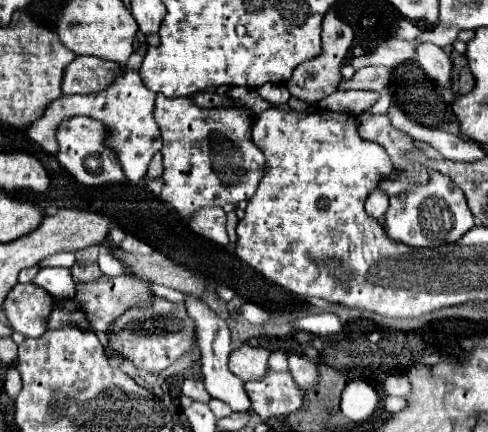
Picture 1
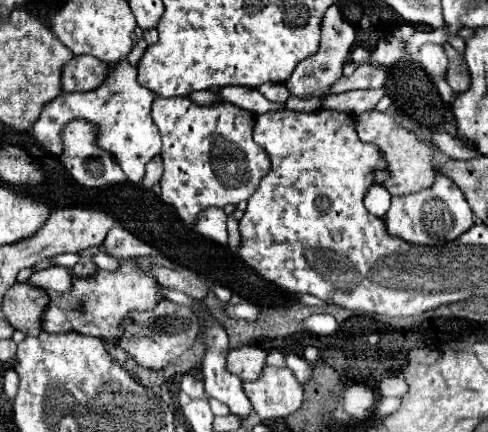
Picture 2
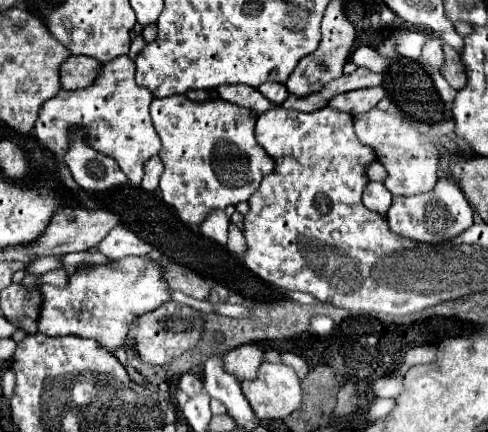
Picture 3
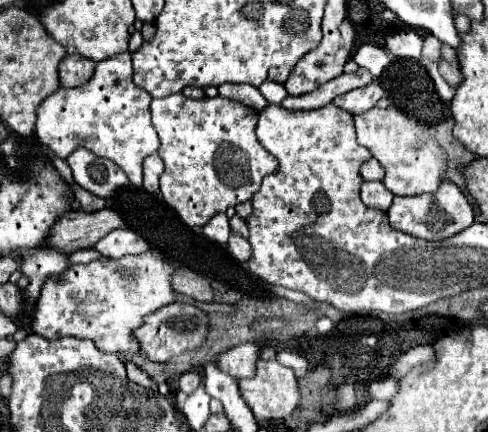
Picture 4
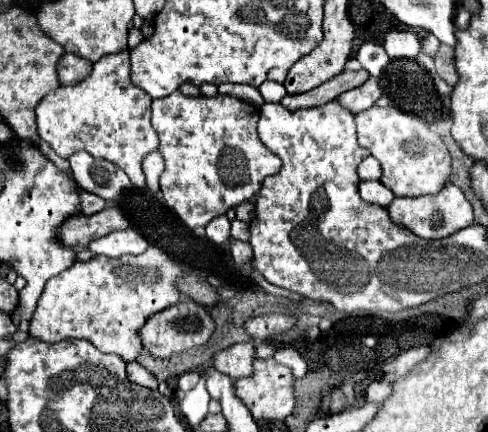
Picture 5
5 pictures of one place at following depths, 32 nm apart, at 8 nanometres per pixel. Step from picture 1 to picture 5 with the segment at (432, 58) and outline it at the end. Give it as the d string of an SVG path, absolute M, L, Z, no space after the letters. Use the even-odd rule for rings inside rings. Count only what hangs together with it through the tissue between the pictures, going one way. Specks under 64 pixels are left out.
M428 34L428 36L422 40L422 52L424 52L426 56L430 56L430 58L436 56L438 46L440 46L440 42L438 42L436 36L432 36L432 34Z

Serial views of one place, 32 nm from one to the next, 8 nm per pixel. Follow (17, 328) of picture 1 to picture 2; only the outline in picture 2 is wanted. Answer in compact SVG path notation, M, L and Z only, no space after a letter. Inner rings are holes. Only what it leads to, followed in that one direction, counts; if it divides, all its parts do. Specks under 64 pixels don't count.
M14 284L4 294L2 312L6 320L26 336L38 336L42 332L40 324L46 310L48 310L48 294L38 286Z

